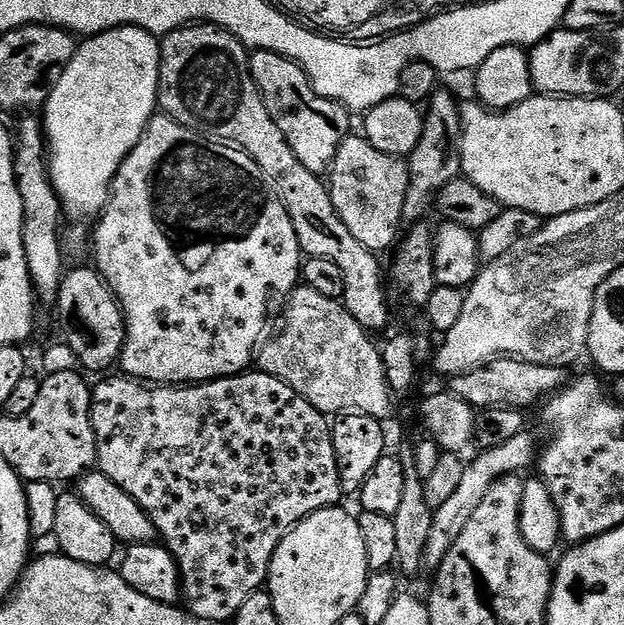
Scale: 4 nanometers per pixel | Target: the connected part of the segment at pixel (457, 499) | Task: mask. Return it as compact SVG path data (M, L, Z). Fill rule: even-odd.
M525 432L506 440L506 444L498 444L498 448L480 450L477 455L473 462L469 461L465 465L458 489L432 512L430 540L426 540L426 552L424 553L425 567L435 568L442 564L442 560L454 544L454 540L458 540L458 536L462 536L462 531L470 521L470 516L474 516L474 508L478 508L478 504L482 504L486 492L490 492L490 488L494 488L494 484L498 480L519 475L524 472L520 470L526 469L531 462L533 465L538 458L538 445L536 446L535 436L531 432Z

